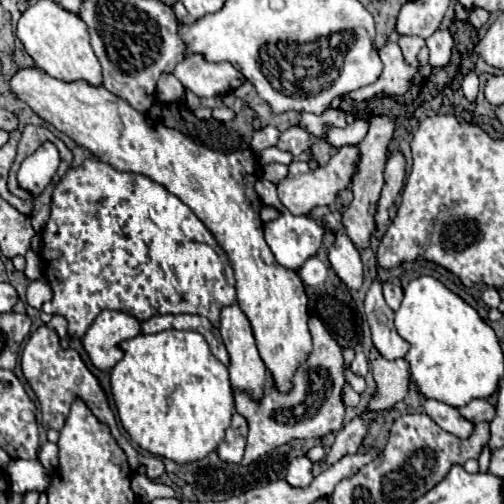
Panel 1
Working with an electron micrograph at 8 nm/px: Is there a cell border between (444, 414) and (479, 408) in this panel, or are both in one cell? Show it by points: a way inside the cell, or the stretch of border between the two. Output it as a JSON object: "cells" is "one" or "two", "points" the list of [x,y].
{"cells":"two","points":[[459,408],[459,412],[466,419],[469,419],[470,421],[472,421],[472,423],[475,424]]}

